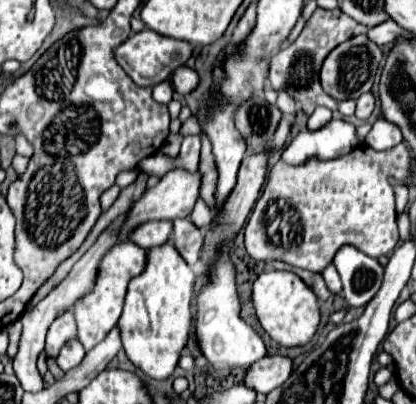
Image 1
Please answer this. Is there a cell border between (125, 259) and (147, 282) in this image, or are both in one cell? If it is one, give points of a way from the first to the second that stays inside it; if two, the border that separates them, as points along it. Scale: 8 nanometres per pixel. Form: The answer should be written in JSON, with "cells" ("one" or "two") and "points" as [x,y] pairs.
{"cells":"two","points":[[117,325],[124,308],[129,282],[135,276],[139,276],[139,274],[145,271],[148,251]]}

